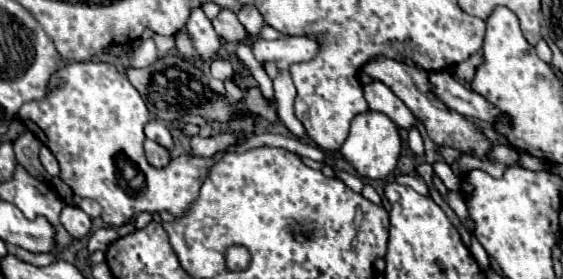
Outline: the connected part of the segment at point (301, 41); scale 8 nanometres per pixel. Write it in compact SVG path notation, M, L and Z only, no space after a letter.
M284 37L276 41L256 39L252 43L252 53L256 61L264 67L264 63L274 63L278 69L288 69L292 63L310 61L318 51L318 43L308 37Z

